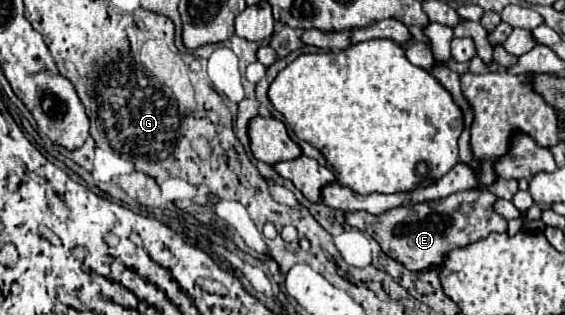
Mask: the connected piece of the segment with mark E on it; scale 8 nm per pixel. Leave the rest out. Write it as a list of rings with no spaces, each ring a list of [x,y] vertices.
[[[469,189],[453,193],[439,201],[405,205],[403,209],[381,213],[379,217],[363,211],[353,211],[347,215],[347,223],[351,227],[367,231],[381,245],[383,253],[399,261],[405,269],[413,273],[423,273],[429,267],[441,269],[443,257],[451,249],[467,247],[491,233],[505,233],[507,219],[493,209],[495,201],[497,195],[493,195],[489,189]]]

